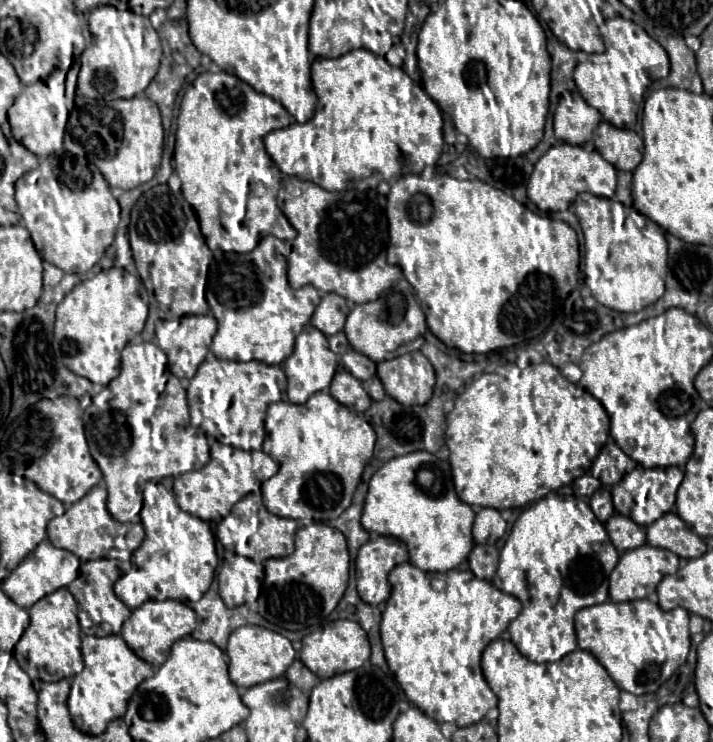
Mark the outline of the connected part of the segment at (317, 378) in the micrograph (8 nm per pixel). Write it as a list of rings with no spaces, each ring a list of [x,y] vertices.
[[[306,324],[302,334],[296,338],[294,344],[294,352],[290,358],[286,358],[284,362],[284,372],[288,378],[288,400],[294,404],[306,404],[306,400],[320,390],[326,390],[336,374],[338,368],[338,356],[328,348],[328,338],[318,332],[318,328],[314,328],[312,324]]]

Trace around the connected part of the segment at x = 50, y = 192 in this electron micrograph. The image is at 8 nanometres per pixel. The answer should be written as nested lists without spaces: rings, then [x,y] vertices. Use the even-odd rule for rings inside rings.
[[[94,164],[92,182],[82,190],[70,190],[56,176],[48,176],[48,170],[42,172],[40,166],[16,182],[16,202],[38,254],[60,270],[74,274],[86,274],[104,256],[120,222],[118,200]]]

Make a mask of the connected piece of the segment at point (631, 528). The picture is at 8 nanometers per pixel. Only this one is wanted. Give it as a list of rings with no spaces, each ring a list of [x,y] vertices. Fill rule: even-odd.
[[[614,514],[604,526],[608,530],[608,536],[610,536],[612,544],[618,548],[618,552],[632,550],[632,548],[638,548],[638,546],[646,544],[646,528],[636,524],[628,516]]]

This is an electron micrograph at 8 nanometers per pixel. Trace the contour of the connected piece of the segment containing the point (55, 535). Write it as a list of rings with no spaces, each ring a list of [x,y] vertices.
[[[100,482],[94,486],[82,500],[72,504],[62,516],[52,518],[48,522],[48,538],[56,548],[66,548],[74,552],[82,560],[98,560],[98,558],[116,558],[128,561],[134,550],[142,543],[145,531],[140,523],[122,523],[114,520],[106,508],[106,484]]]

